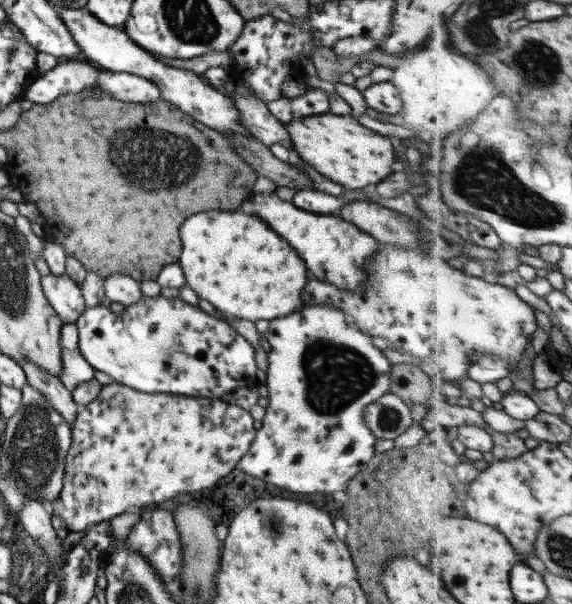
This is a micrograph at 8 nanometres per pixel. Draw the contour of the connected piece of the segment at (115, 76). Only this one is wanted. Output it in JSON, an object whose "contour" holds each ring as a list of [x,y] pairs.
{"contour":[[[100,69],[96,75],[96,87],[106,95],[127,103],[147,103],[161,98],[156,84],[127,72]]]}

